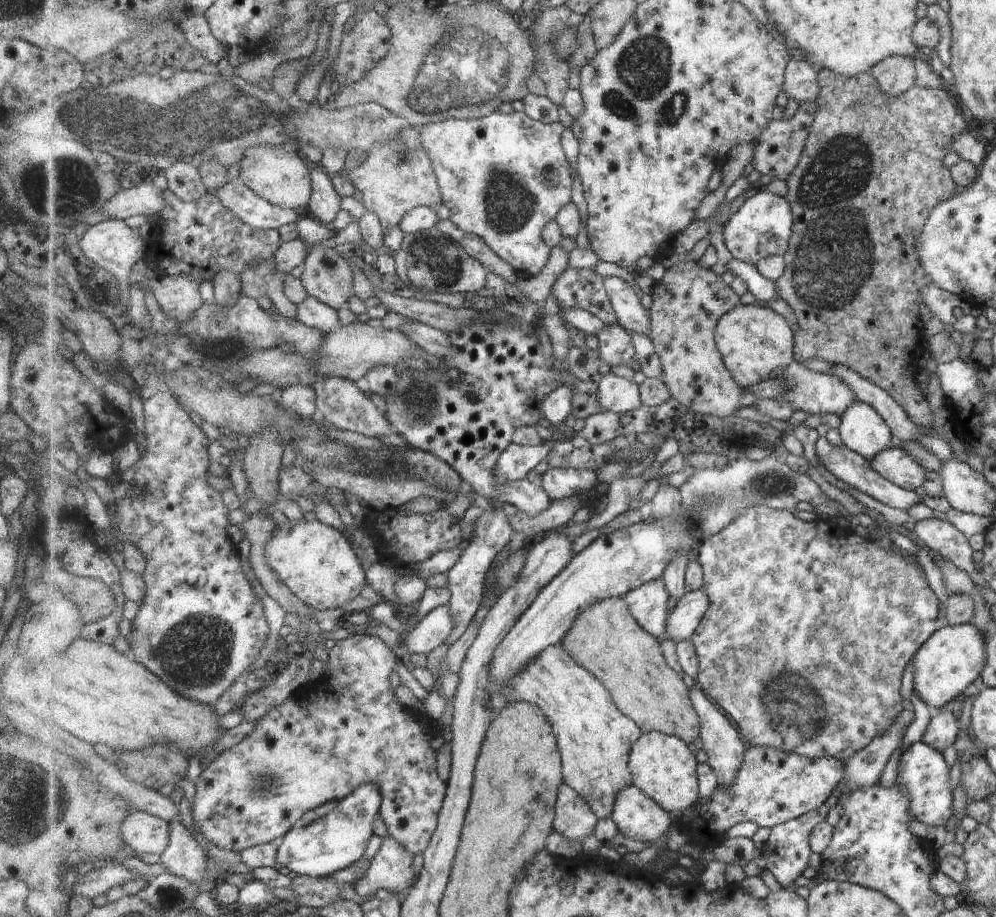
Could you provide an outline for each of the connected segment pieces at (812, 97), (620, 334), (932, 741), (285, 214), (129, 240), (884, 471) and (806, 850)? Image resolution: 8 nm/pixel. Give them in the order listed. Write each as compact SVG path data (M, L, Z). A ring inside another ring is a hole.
M793 57L785 73L784 92L788 98L803 103L817 102L820 97L818 71L807 61Z
M620 323L607 325L598 335L600 340L599 351L610 368L625 364L626 366L637 367L637 350L633 346L633 340L627 329Z
M939 712L929 719L920 741L933 747L939 754L947 746L952 746L959 730L957 719L950 712Z
M241 177L231 180L223 188L210 190L216 196L215 204L229 207L239 218L259 230L279 230L279 228L296 223L298 209L285 208L251 190Z
M109 219L101 221L96 225L84 228L83 235L74 242L71 242L72 252L87 256L93 265L98 265L113 274L114 278L119 278L123 284L131 276L133 266L141 259L146 258L147 242L141 238L137 229L129 228L125 221Z
M891 445L869 460L872 469L885 480L908 491L920 491L924 469L901 446Z
M823 805L799 818L784 822L771 829L769 838L765 842L762 851L766 859L765 868L771 872L771 877L781 888L794 890L795 880L797 880L797 878L807 870L807 866L809 866L809 856L811 856L812 852L810 838L813 829L821 821L832 819L832 815L832 809Z

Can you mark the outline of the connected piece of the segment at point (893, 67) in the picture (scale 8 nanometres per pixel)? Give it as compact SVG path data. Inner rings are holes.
M909 57L884 58L867 72L876 79L880 92L887 97L899 97L915 85L915 69Z

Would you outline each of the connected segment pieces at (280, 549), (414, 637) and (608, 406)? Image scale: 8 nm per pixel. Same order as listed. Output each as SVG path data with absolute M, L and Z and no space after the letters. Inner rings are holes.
M317 518L312 521L305 519L299 519L298 521L287 520L284 525L277 525L272 532L272 537L267 541L266 557L269 566L272 568L272 571L276 572L279 580L284 582L285 586L289 587L305 604L312 606L315 611L337 608L350 600L356 599L357 596L361 594L362 588L367 585L366 572L363 570L361 561L358 559L357 553L354 551L351 542L349 542L348 538L343 536L339 530L322 523Z
M449 603L427 613L417 624L401 636L401 643L409 654L429 654L446 644L454 622L449 614Z
M611 372L602 377L598 397L603 412L621 414L643 405L640 386Z

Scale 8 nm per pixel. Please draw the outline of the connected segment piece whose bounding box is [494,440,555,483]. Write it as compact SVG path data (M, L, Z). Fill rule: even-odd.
M549 440L540 445L528 447L513 442L504 453L501 453L500 460L494 469L496 481L508 483L525 479L534 470L533 468L537 468L548 458L554 444L555 441Z

